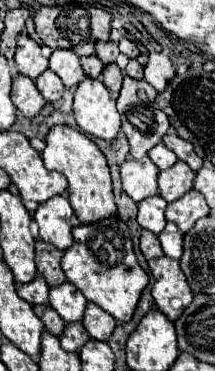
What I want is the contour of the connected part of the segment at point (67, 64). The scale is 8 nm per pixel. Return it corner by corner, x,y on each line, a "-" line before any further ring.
53,50
49,68
61,78
67,88
77,86
83,80
83,68
79,64
79,56
73,50

